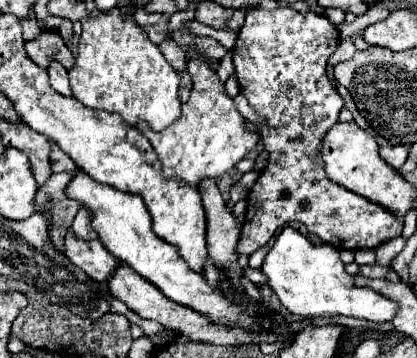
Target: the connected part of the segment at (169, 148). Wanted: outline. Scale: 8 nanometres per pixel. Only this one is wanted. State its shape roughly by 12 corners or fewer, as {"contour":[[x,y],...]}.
{"contour":[[188,60],[194,88],[162,132],[138,124],[164,176],[198,186],[260,136],[216,70]]}

